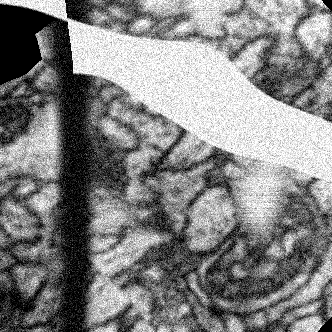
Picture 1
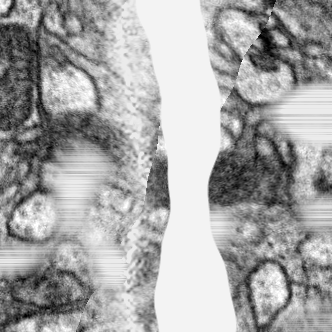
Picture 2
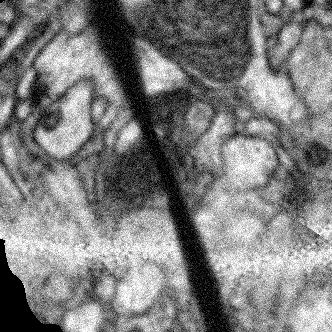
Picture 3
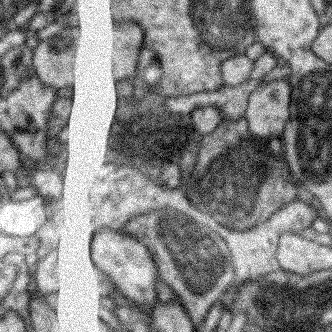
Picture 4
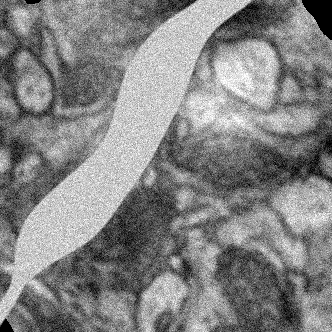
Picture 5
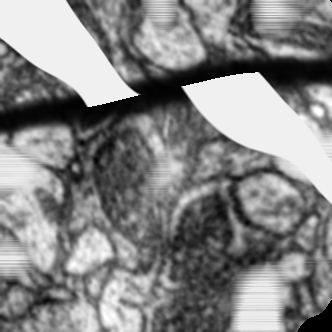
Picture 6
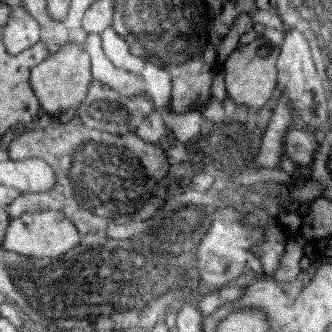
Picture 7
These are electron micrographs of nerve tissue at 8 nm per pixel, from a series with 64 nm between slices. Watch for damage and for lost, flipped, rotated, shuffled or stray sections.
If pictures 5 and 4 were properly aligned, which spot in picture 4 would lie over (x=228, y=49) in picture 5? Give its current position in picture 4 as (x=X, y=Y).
(x=304, y=268)

